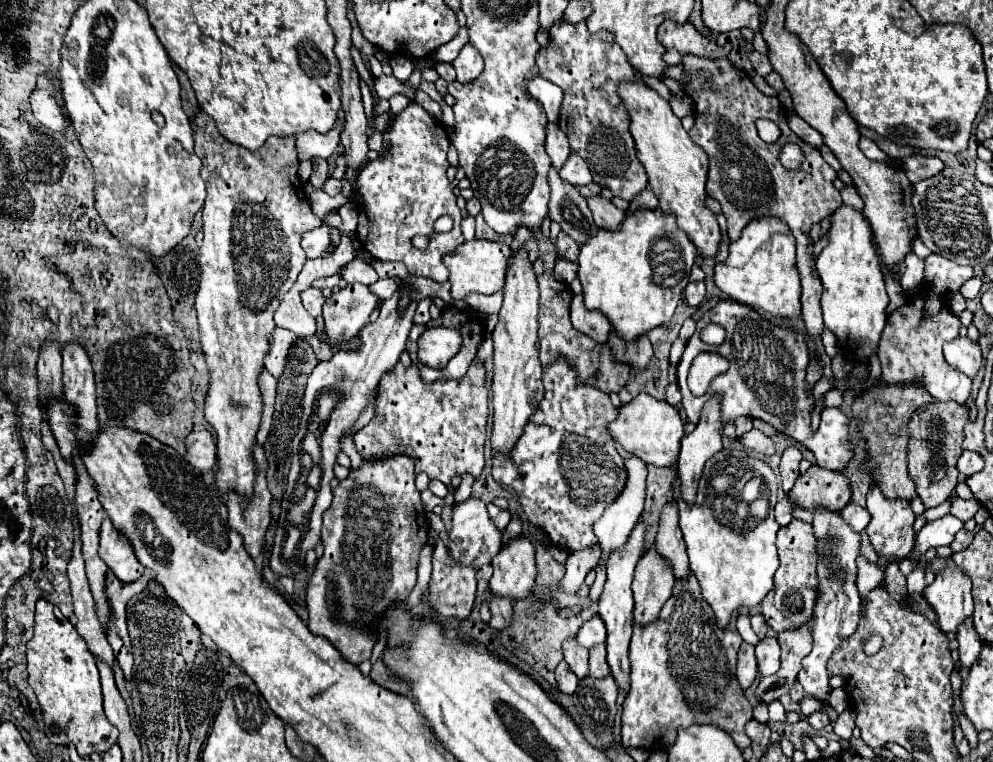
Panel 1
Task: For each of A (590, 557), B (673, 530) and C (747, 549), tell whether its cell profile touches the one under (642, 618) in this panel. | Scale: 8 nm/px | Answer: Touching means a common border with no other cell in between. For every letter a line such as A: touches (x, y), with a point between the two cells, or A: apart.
A: apart
B: touches (666, 562)
C: apart

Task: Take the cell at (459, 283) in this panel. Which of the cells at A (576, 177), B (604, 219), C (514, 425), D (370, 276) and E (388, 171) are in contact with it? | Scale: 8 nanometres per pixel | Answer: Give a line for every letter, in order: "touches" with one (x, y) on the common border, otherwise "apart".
A: apart
B: apart
C: touches (505, 276)
D: apart
E: touches (445, 255)

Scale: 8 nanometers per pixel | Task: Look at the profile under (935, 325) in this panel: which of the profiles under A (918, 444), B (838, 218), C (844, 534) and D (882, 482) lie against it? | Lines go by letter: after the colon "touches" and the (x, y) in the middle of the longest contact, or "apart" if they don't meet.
A: touches (949, 399)
B: touches (881, 335)
C: apart
D: touches (912, 382)

